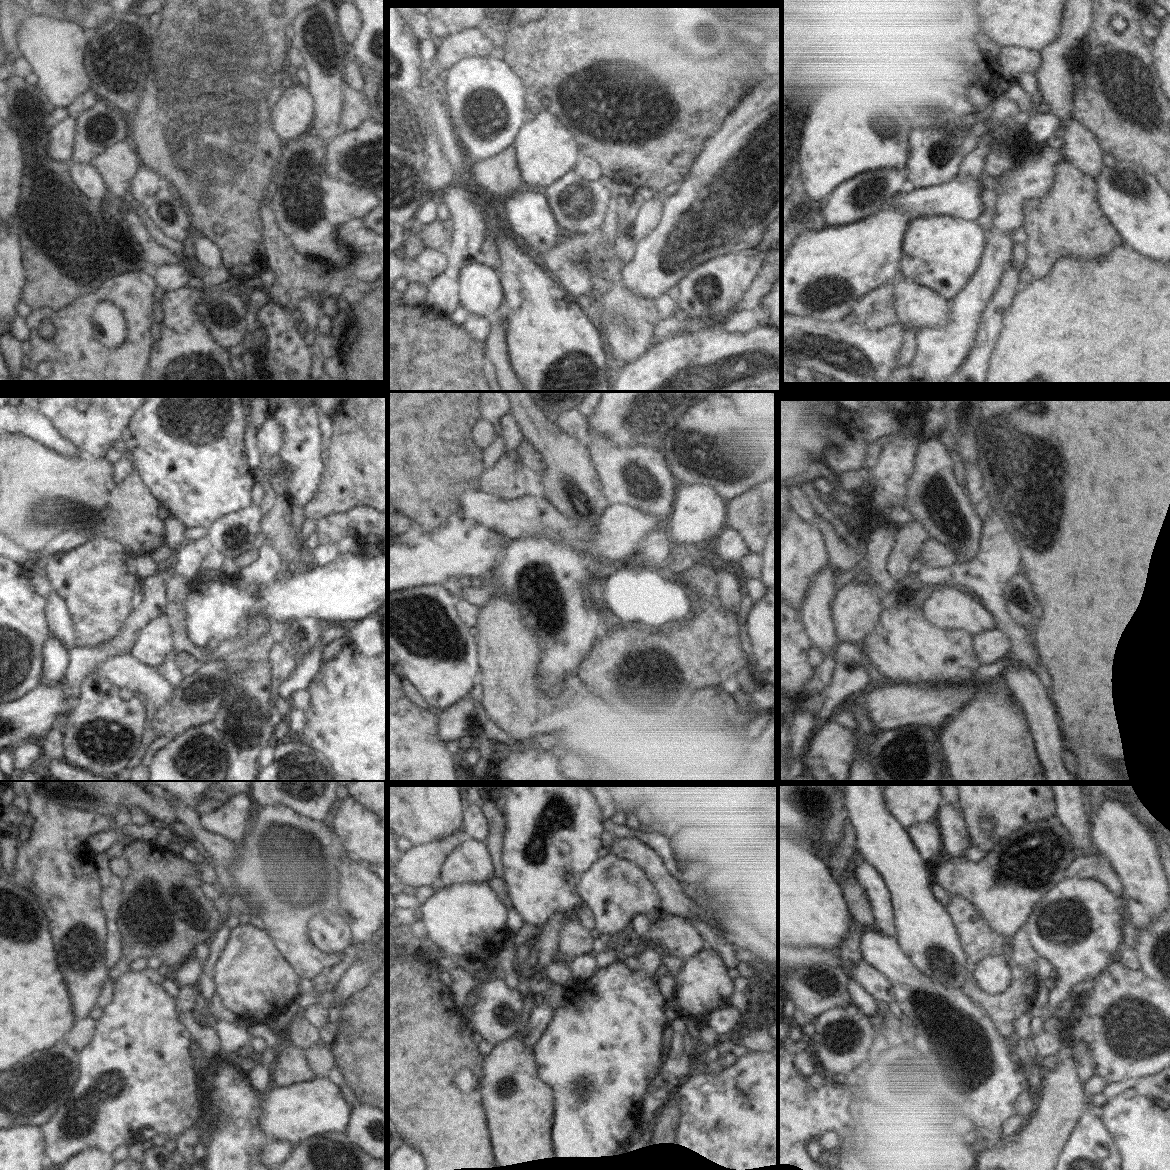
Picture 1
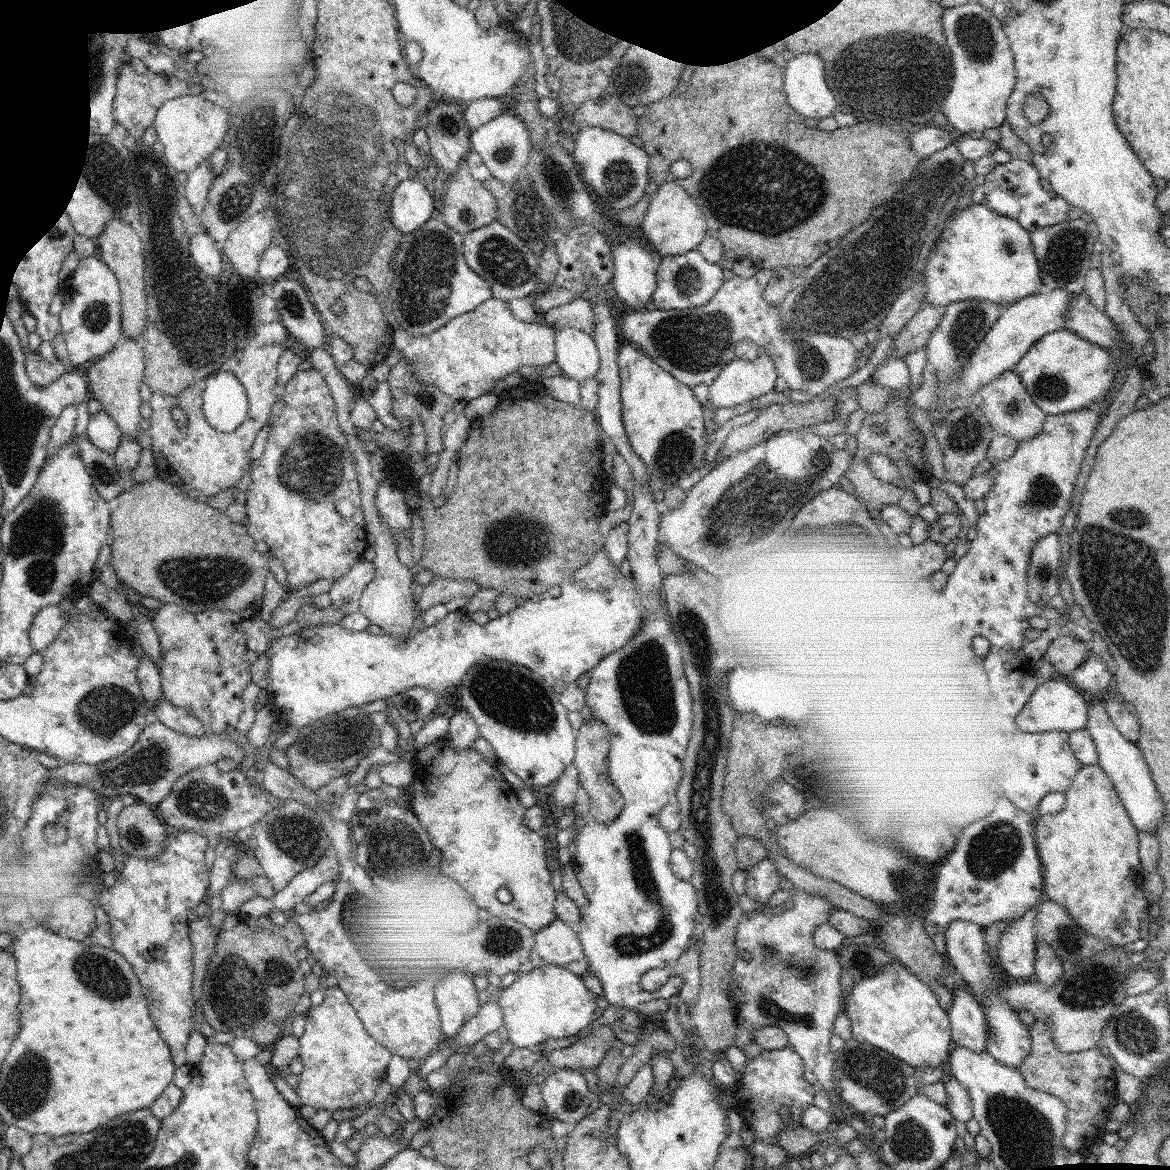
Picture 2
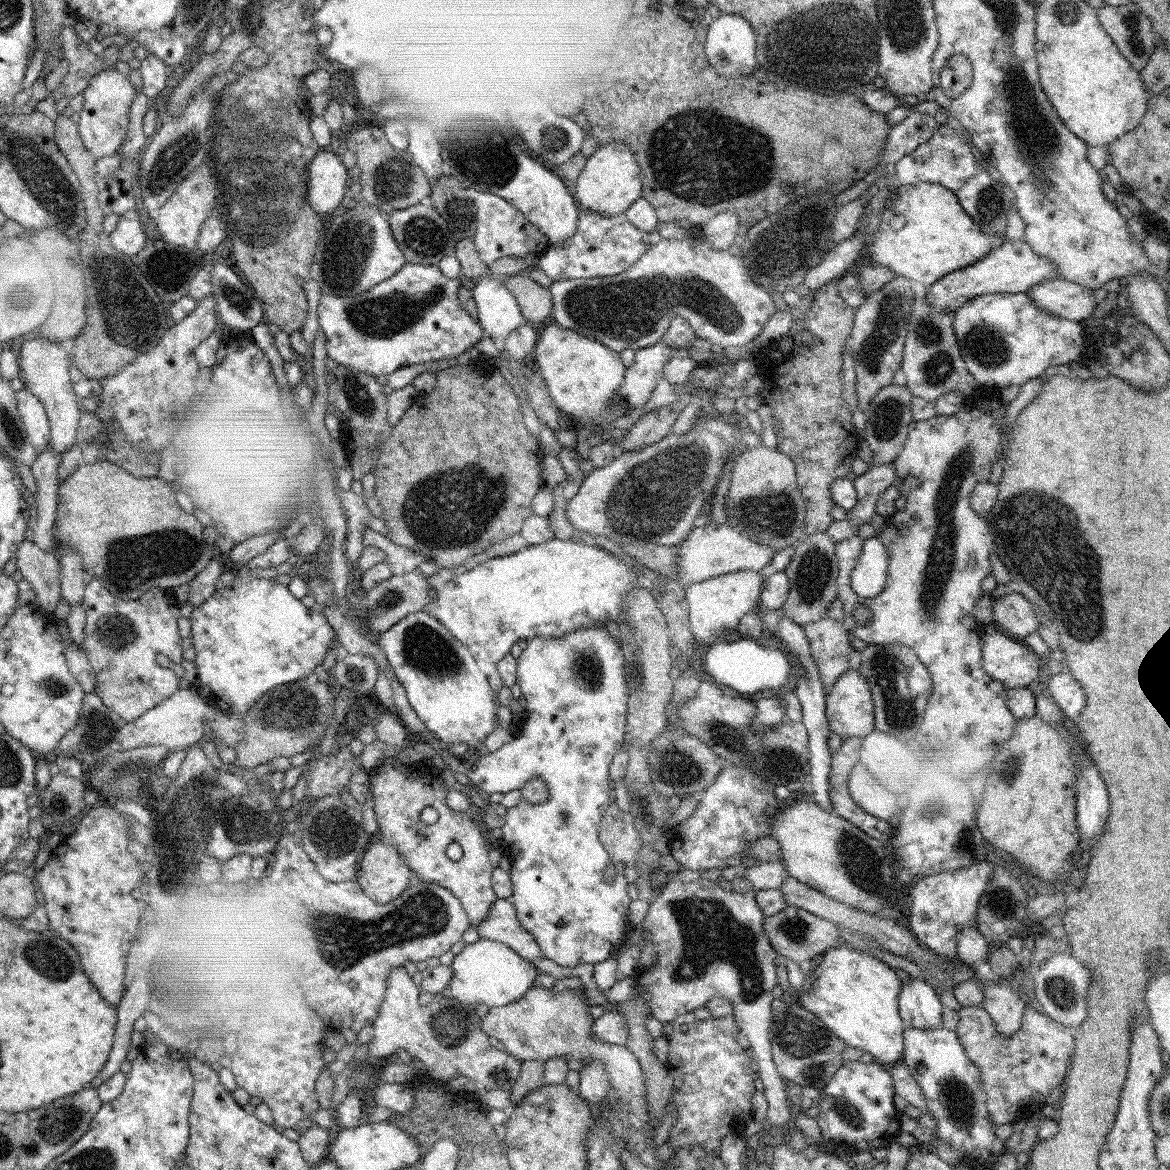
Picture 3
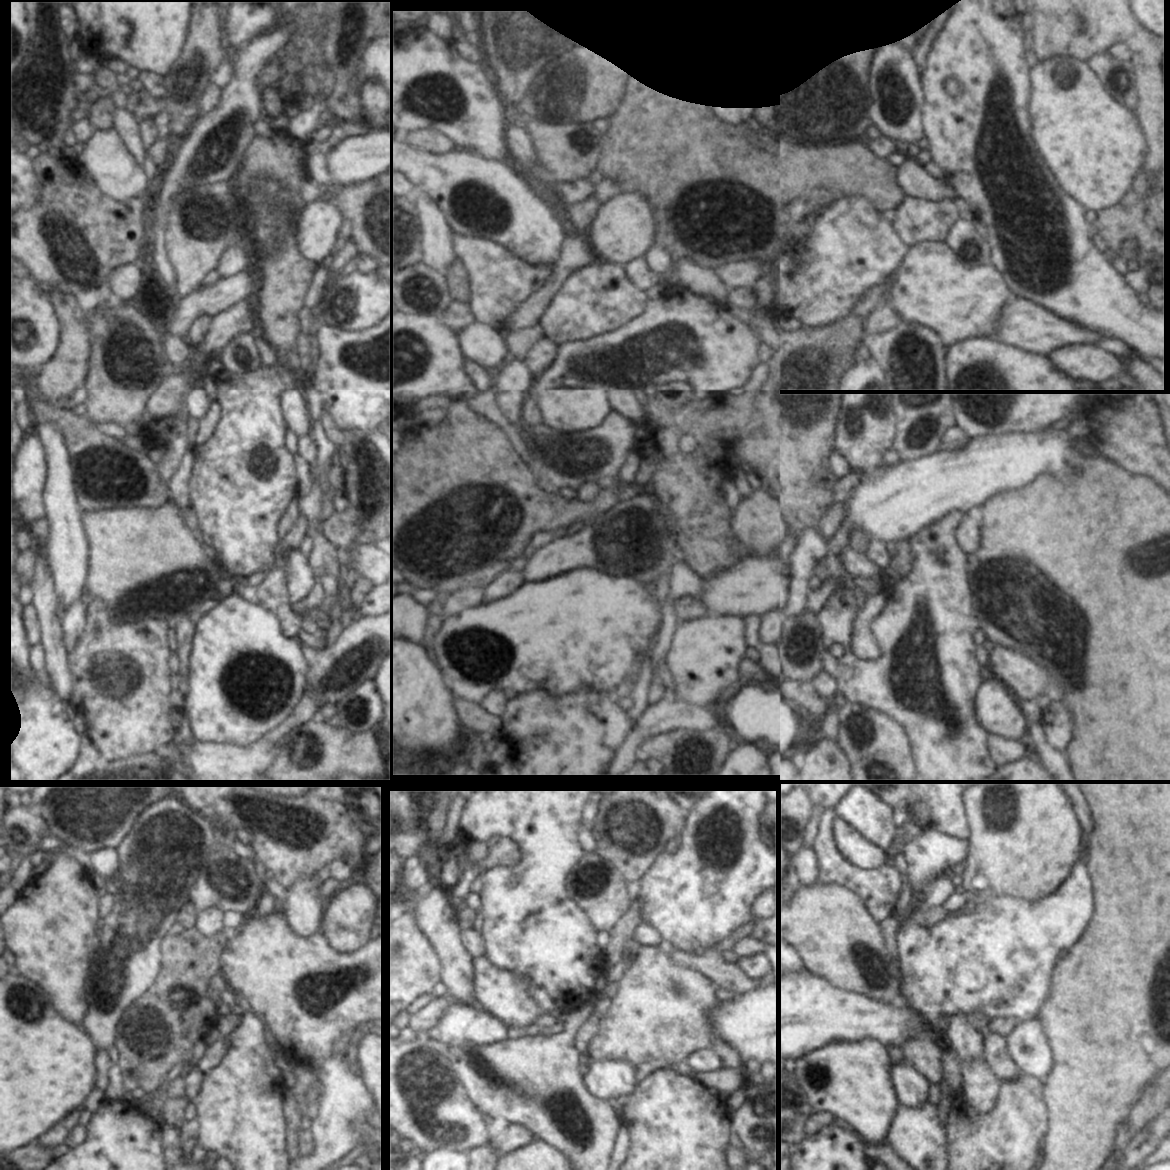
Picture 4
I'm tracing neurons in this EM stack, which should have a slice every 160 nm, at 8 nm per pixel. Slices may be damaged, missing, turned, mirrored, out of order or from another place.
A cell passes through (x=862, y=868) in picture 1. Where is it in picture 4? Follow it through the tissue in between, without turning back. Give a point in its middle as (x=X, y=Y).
(x=912, y=1087)

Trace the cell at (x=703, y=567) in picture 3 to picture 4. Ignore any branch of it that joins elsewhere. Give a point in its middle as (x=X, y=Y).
(x=756, y=586)

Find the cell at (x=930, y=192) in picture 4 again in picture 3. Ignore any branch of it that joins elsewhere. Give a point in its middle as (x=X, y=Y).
(x=916, y=130)

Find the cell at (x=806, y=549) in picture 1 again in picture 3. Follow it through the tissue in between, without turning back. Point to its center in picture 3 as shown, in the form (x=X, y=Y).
(x=830, y=643)

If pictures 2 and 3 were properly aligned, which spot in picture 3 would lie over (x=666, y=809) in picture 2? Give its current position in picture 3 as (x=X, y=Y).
(x=603, y=780)

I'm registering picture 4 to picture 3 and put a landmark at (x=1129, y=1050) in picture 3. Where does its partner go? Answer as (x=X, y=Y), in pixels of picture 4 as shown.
(x=1108, y=1112)

